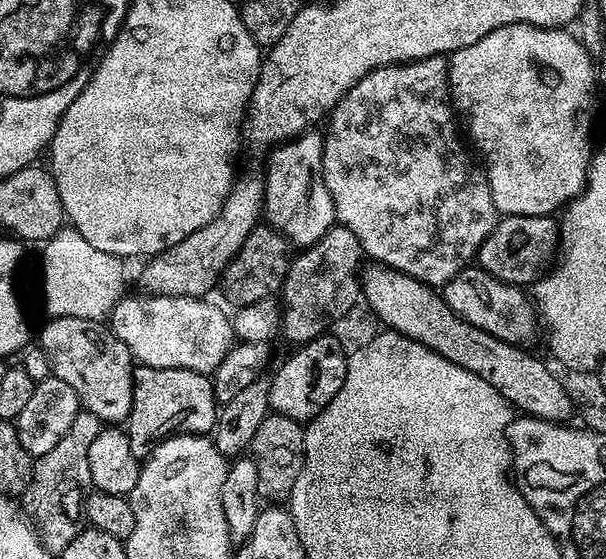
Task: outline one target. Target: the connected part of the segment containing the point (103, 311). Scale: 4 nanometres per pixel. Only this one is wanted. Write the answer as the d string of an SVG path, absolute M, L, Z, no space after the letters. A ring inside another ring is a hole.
M71 225L62 226L43 244L42 291L48 315L60 318L78 318L99 322L111 314L113 307L125 294L124 273L110 269L108 253L91 246Z

